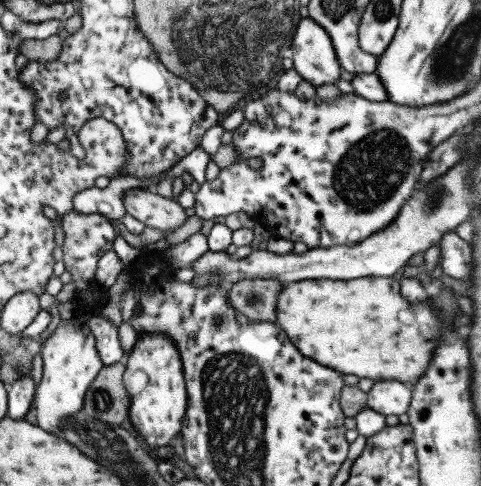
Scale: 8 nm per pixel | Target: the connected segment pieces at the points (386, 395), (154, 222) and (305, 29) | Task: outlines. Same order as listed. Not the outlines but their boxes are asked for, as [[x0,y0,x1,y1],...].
[[367,380,412,417],[123,188,187,232],[289,17,342,89]]

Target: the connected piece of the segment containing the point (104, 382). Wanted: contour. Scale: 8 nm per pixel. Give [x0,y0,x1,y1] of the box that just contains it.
[83,362,130,425]

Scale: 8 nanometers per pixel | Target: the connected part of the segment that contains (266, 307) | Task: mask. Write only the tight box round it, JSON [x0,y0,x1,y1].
[228,278,285,322]

